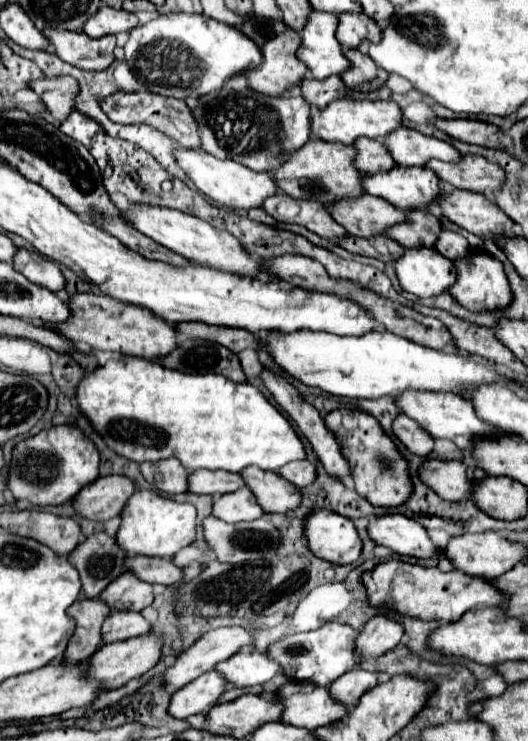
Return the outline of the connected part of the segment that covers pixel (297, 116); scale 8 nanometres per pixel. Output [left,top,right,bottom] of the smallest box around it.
[192,86,310,172]

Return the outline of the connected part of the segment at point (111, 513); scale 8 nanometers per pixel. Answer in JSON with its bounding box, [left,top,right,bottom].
[74,476,136,522]

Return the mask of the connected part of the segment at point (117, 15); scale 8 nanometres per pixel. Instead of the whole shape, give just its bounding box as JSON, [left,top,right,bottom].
[84,6,138,38]

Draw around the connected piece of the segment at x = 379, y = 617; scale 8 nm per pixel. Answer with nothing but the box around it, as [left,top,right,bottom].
[356,614,404,658]

